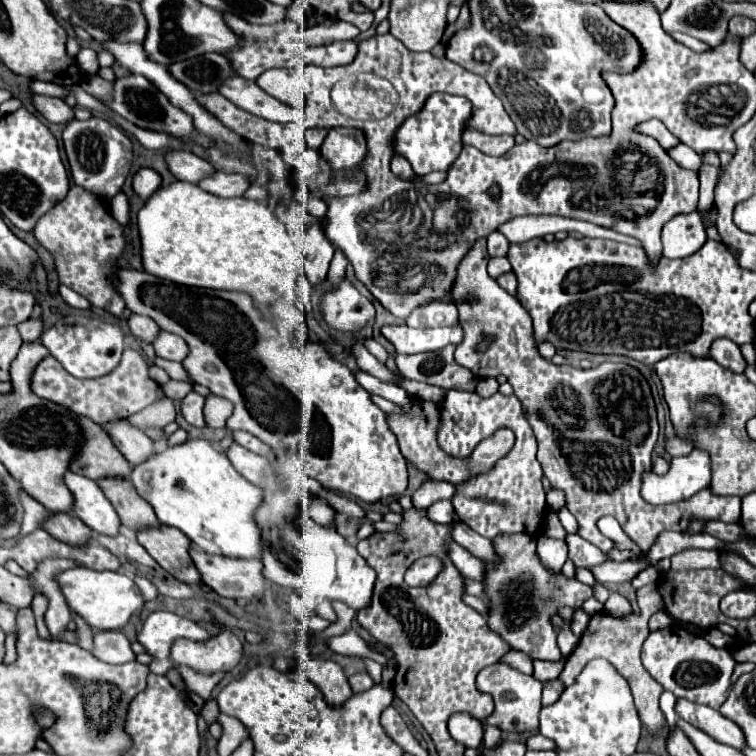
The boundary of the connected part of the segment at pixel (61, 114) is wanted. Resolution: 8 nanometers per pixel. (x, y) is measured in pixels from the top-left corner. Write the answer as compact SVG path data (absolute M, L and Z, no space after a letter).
M31 93L31 101L35 105L35 109L51 123L69 123L73 121L73 109L63 101L63 99L57 99L57 97L45 97L45 95L35 95Z

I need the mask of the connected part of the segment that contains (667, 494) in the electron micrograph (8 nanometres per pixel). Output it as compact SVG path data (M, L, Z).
M693 449L691 455L685 455L685 457L675 457L671 459L671 467L665 475L655 475L653 471L647 471L643 473L643 479L641 479L641 495L647 503L653 505L664 505L675 503L689 499L705 489L711 481L711 469L709 469L709 455L707 451L699 451L699 449Z

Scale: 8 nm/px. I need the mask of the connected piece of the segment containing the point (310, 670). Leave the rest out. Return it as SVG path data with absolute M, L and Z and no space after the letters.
M311 659L305 663L305 669L307 677L323 691L325 701L329 701L331 705L339 705L343 703L343 699L349 699L353 695L347 677L337 663L325 659Z

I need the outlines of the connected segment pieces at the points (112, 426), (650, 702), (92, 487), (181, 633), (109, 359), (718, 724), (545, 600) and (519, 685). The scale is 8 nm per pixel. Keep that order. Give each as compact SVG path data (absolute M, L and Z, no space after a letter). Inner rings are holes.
M125 419L111 421L101 427L107 431L113 445L121 451L121 455L131 465L137 465L155 453L155 443L143 431L139 431L137 427L131 427L131 423L127 423Z
M605 613L593 615L587 631L583 633L583 637L577 645L577 649L567 657L567 665L565 665L559 679L565 685L571 685L571 683L575 683L575 677L583 671L587 661L591 661L593 657L609 659L609 663L627 679L631 693L633 693L633 699L635 699L635 707L637 707L639 717L641 717L641 723L651 733L655 733L665 723L665 715L659 709L659 695L663 693L663 687L649 675L649 671L641 663L641 645L643 645L647 635L649 635L647 621L641 619L641 615L629 615L629 617L611 617Z
M73 471L65 473L65 485L69 487L75 503L71 511L95 533L117 535L121 519L109 499L99 491L99 485Z
M153 611L147 615L143 627L137 633L137 641L143 645L145 653L153 657L149 663L153 673L165 675L169 669L173 669L169 651L175 639L191 639L199 643L203 639L211 639L211 635L197 623L169 611Z
M65 315L41 335L41 343L49 353L75 377L101 377L111 373L125 351L125 333L119 323L109 323L97 317Z
M677 699L675 711L683 721L687 721L693 727L701 729L703 733L711 735L719 743L731 745L737 751L745 749L745 737L743 737L743 731L739 729L739 725L735 725L731 719L725 719L717 709L711 709L707 705L699 705L699 703L691 703L687 699Z
M523 533L499 535L499 539L493 539L493 547L495 547L497 561L495 563L485 563L487 579L483 579L485 597L487 597L487 627L491 627L497 635L501 635L501 639L511 649L523 651L531 659L559 661L563 655L557 647L557 631L551 623L551 617L557 615L559 609L563 609L563 607L571 607L573 611L579 611L583 601L587 601L593 595L591 587L577 581L577 577L567 579L561 571L555 573L555 571L547 569L541 563L539 555L537 555L537 537L535 535L523 535Z
M495 663L479 671L477 675L477 687L483 693L493 695L495 709L485 719L487 725L495 725L501 731L513 731L513 733L531 733L539 727L539 711L541 711L541 689L543 683L533 679L531 675L523 675L503 663Z

